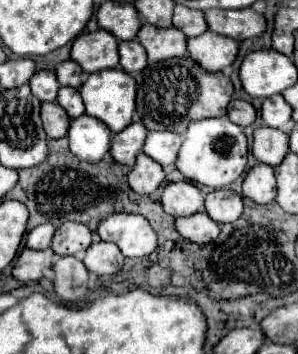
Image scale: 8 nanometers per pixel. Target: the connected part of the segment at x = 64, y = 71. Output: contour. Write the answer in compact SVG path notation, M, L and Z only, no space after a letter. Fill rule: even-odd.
M72 59L60 63L60 65L56 67L56 75L58 75L60 85L70 85L70 87L74 87L74 89L80 89L82 83L84 83L84 79L82 79L82 69L80 69L80 65L78 65L76 61L72 61Z

